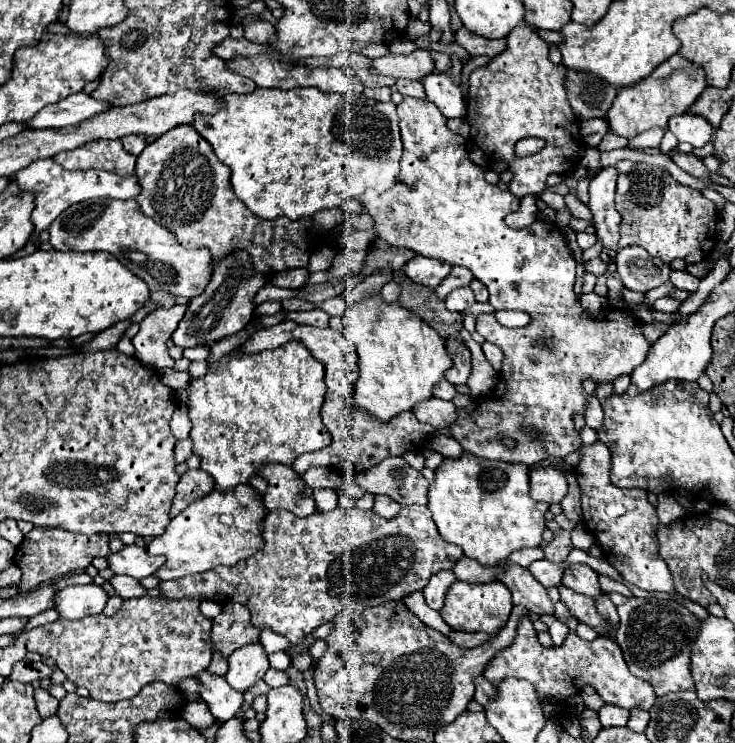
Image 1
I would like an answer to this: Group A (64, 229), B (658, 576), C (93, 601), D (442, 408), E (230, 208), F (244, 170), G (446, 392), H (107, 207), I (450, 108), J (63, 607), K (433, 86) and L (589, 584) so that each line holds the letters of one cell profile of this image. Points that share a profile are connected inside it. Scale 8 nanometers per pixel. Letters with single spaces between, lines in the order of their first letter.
A H
B
C J
D
E
F
G
I K
L

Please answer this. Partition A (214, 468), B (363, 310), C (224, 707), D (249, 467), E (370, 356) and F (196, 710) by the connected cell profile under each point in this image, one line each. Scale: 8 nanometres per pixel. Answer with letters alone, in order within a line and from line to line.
A D
B E
C
F

